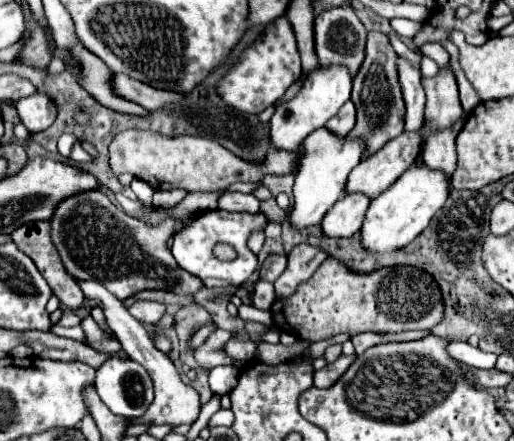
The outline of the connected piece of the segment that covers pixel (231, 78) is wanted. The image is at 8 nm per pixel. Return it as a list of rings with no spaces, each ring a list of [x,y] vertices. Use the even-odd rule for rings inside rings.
[[[280,17],[272,21],[264,33],[262,39],[258,39],[254,45],[250,45],[240,61],[224,75],[224,79],[218,85],[220,95],[224,95],[224,101],[240,111],[248,113],[262,113],[266,107],[276,103],[286,89],[300,77],[300,55],[296,51],[296,37],[286,17]]]

